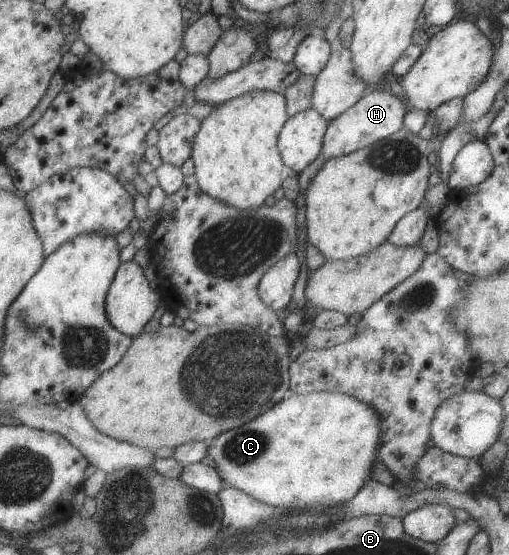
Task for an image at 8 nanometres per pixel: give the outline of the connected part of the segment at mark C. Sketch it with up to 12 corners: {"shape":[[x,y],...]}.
{"shape":[[290,394],[220,432],[218,477],[277,508],[332,508],[372,477],[356,398]]}

